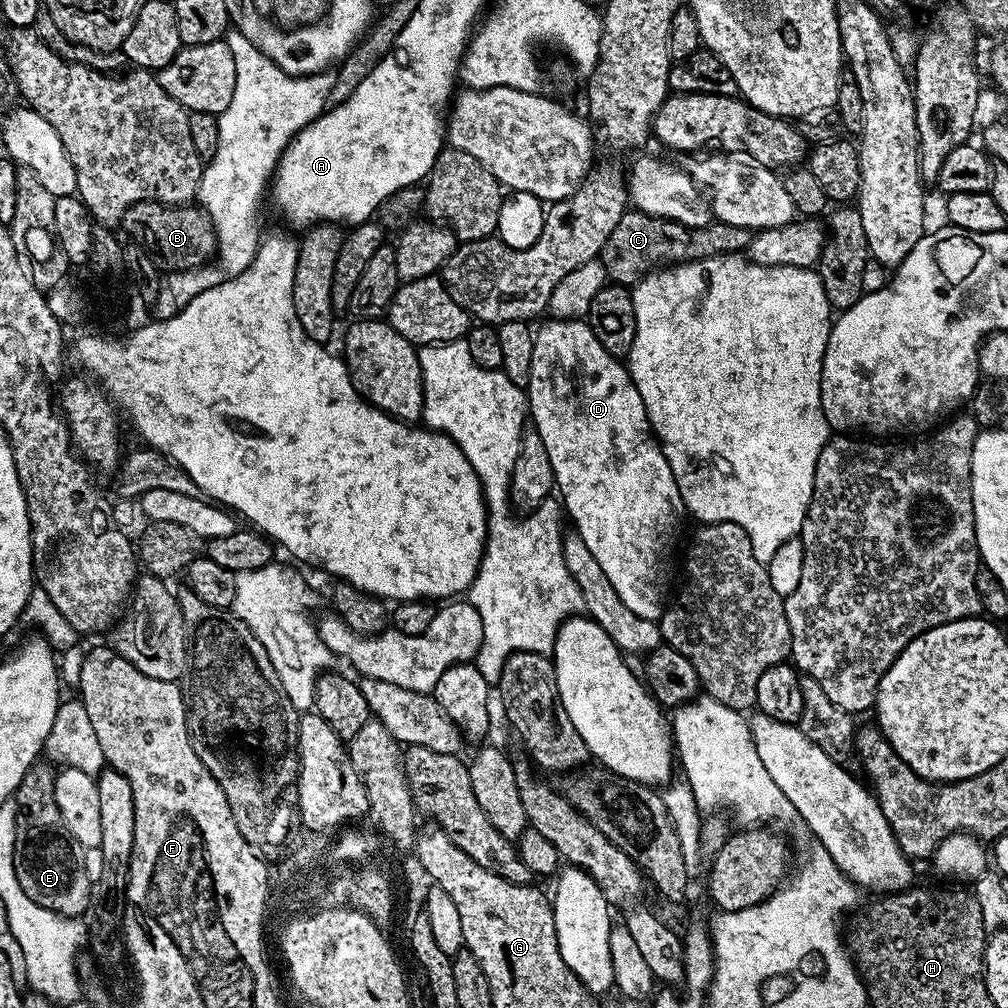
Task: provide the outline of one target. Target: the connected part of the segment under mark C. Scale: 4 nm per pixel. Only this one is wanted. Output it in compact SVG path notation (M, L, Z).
M626 210L618 226L614 226L614 234L606 238L606 246L600 251L598 259L608 271L611 283L634 286L661 266L689 264L695 260L743 253L752 237L753 233L742 226L711 222L704 228L687 228L677 221L650 216L639 210Z

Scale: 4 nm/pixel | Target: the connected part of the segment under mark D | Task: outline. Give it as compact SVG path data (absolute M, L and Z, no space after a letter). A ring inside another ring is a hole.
M556 318L553 321L544 325L540 330L538 328L534 334L534 353L531 358L530 378L526 389L531 423L532 420L536 423L533 424L534 431L542 438L542 444L546 446L546 454L550 454L550 466L556 475L558 496L562 501L562 508L567 519L572 519L572 524L576 527L573 528L575 535L580 536L582 542L586 542L590 554L594 554L598 566L602 566L606 578L610 578L614 590L618 593L618 598L622 598L622 602L626 602L626 607L634 610L634 614L638 614L641 618L659 621L666 607L664 587L668 584L668 559L671 558L672 547L676 544L676 531L680 528L680 519L686 516L684 499L678 490L678 482L674 482L670 462L666 462L660 444L656 437L652 435L652 427L648 421L646 406L642 402L642 394L638 394L627 367L617 357L612 356L605 350L598 338L594 337L594 332L590 330L587 321L578 318Z

